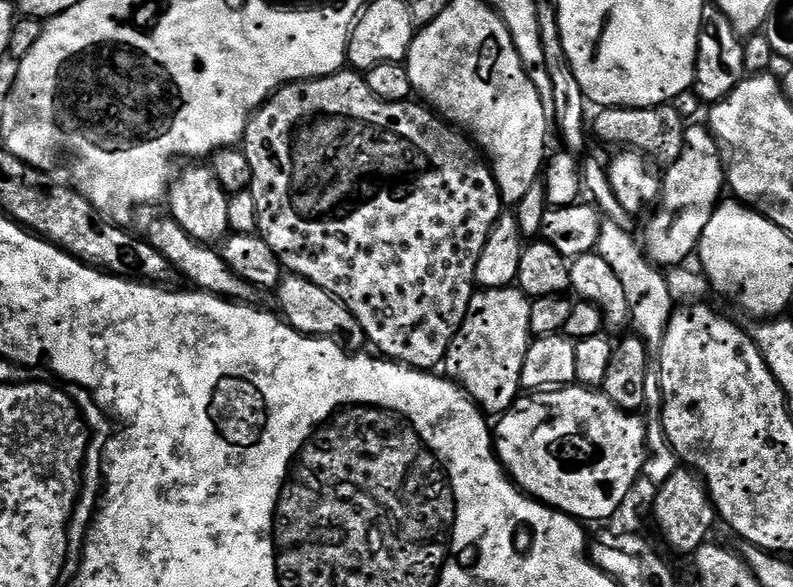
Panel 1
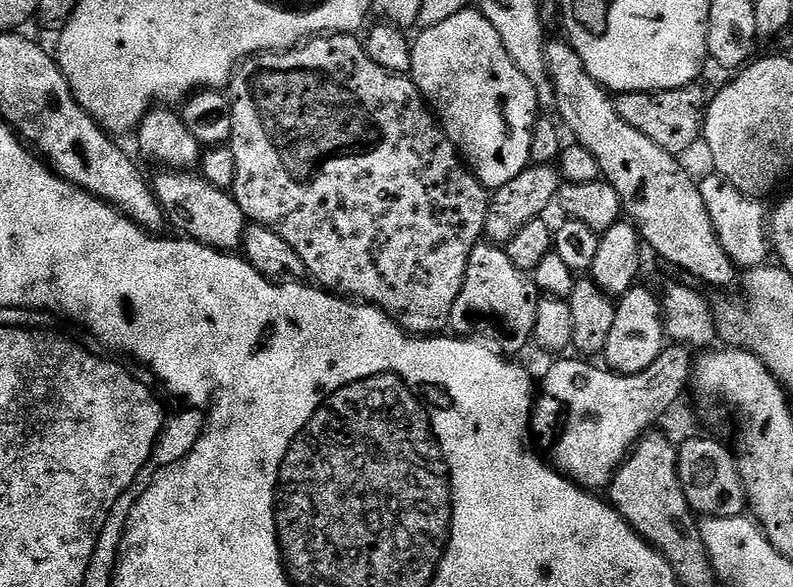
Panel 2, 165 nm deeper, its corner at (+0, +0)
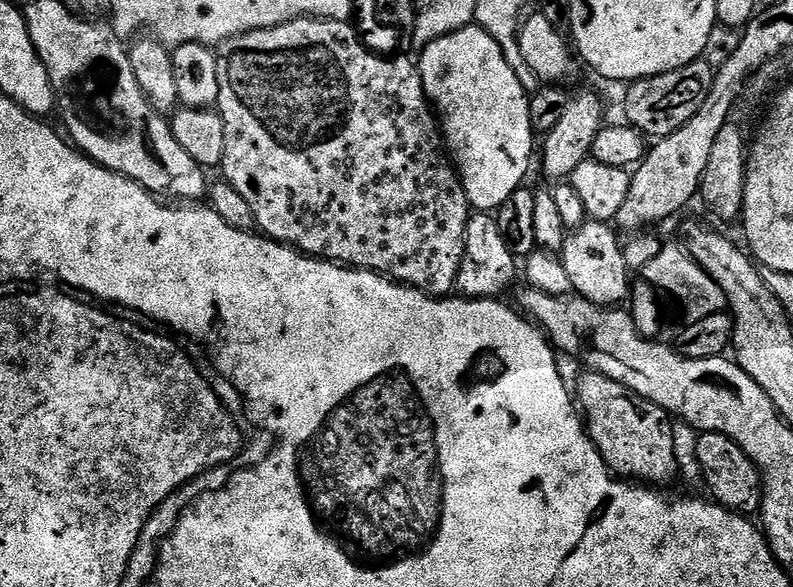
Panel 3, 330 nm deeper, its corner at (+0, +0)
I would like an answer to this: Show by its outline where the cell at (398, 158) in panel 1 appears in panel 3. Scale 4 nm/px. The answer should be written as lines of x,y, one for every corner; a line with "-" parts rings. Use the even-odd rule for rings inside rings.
301,18
291,20
285,24
279,24
273,28
259,28
253,32
239,32
236,36
232,36
224,41
223,44
219,45
218,55
216,57
218,86
220,87
218,111
222,122
226,126
226,150
220,163
222,173
224,172
223,179
230,186
234,186
234,190
238,190
238,194
242,194
242,198
249,204
250,210
254,210
255,227
259,229
263,235
267,236
268,239
277,240
279,244
286,244
290,248
295,248
297,252
302,252
305,256
315,256
322,260
330,260
333,264
343,264
354,268
366,268
370,272
378,272
401,284
406,284
409,288
419,288
421,292
427,292
430,296
437,298
447,297
449,293
451,293
448,291
453,291
453,289
456,288
456,279
460,273
460,263
464,257
464,235
466,234
466,226
468,225
468,217
470,215
470,205
464,193
464,187
460,181
457,169
454,167
446,151
446,145
438,127
438,120
434,115
433,109
430,107
428,95
424,93
417,61
415,59
407,60
404,56
392,56
389,60
384,56
375,56
374,53
368,52
367,46
356,37
356,32
351,28
352,26
351,23
343,20

